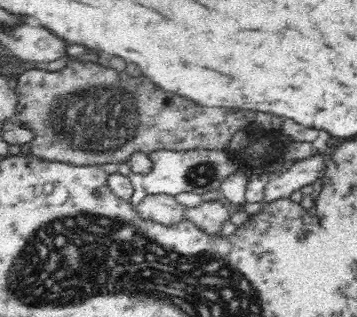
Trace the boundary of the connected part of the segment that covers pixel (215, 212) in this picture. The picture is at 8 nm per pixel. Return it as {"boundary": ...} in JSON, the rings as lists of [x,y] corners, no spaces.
{"boundary":[[[223,199],[202,202],[188,209],[189,220],[208,237],[219,237],[223,223],[230,221],[233,208]]]}

